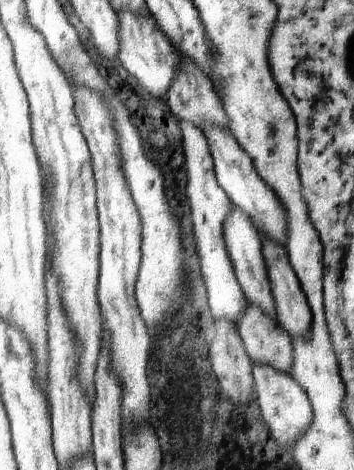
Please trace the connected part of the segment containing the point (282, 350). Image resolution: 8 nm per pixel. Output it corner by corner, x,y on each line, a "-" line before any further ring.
248,301
240,319
237,320
237,331
242,339
246,354
252,363
264,363
289,374
292,358
291,336
278,323
259,309
258,305

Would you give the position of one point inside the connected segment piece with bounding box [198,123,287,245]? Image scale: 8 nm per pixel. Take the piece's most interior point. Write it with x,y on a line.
235,172

